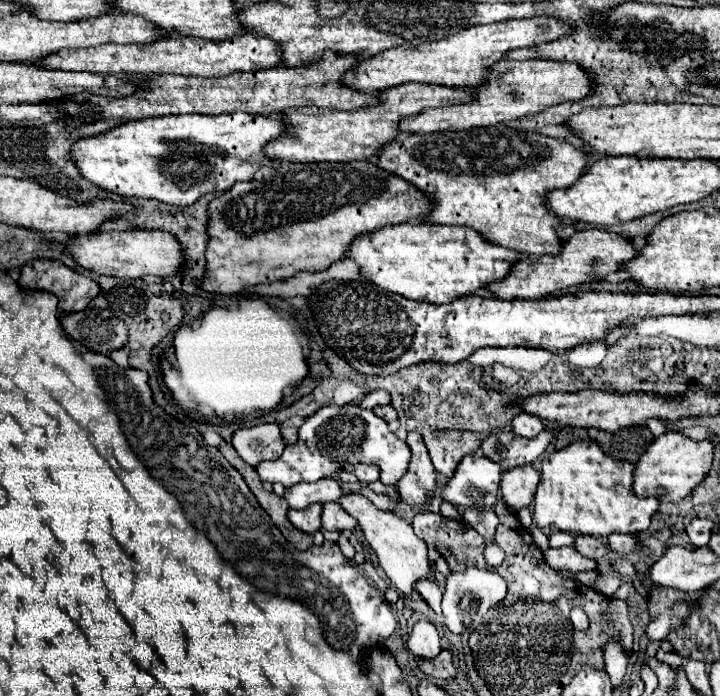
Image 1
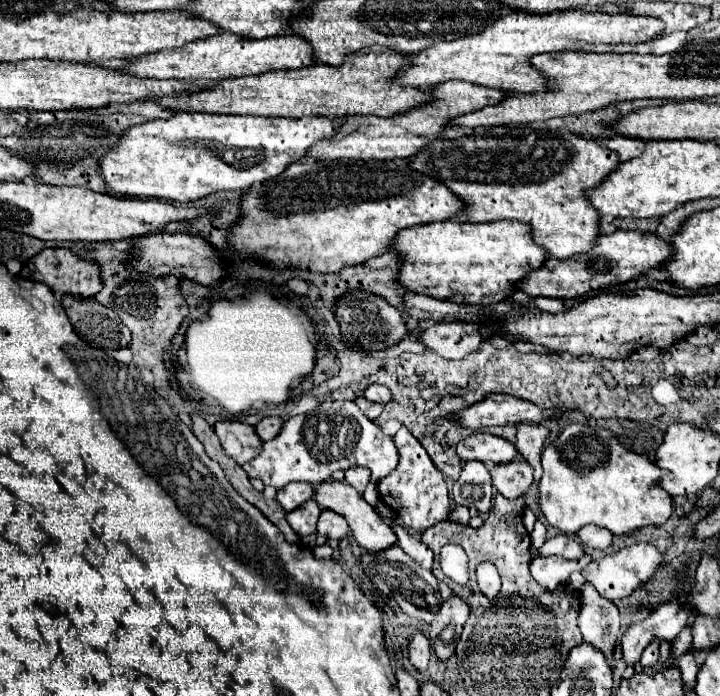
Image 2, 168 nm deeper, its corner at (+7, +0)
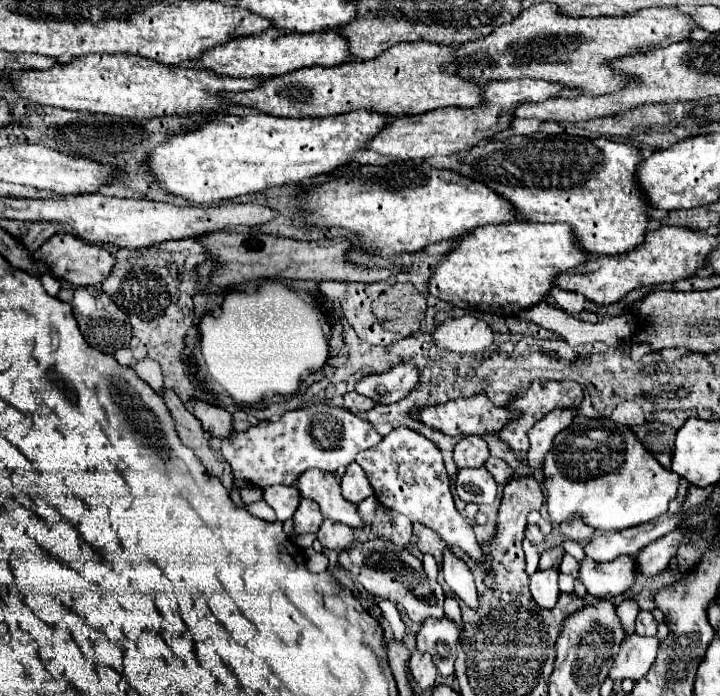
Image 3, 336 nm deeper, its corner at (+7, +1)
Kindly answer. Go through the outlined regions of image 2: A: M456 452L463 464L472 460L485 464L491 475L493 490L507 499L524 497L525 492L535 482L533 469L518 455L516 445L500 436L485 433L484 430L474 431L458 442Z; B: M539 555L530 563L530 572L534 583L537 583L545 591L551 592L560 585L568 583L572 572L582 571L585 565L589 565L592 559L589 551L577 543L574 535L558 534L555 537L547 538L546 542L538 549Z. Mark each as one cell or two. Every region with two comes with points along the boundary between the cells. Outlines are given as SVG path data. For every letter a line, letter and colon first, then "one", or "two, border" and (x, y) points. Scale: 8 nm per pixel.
A: two, border (520, 459), (495, 463), (489, 469)
B: two, border (585, 550), (575, 559), (567, 559), (560, 555), (548, 555), (545, 557), (539, 555)

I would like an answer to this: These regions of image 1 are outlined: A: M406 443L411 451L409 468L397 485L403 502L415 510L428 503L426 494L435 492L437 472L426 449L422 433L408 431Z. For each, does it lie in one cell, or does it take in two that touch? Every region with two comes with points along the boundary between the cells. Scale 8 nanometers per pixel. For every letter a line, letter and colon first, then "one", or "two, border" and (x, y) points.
A: one

